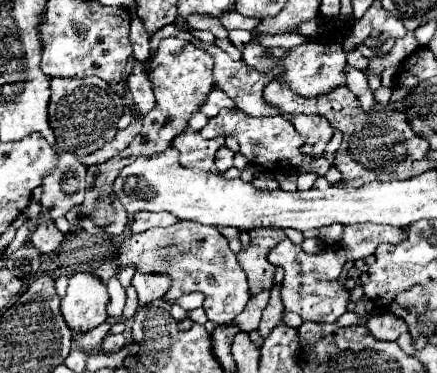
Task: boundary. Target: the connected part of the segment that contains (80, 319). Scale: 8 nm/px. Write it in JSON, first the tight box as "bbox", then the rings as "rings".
{"bbox":[61,273,109,331],"rings":[[[75,273],[69,277],[67,295],[61,299],[61,313],[71,329],[89,331],[103,321],[107,315],[109,293],[105,283],[93,273]]]}

